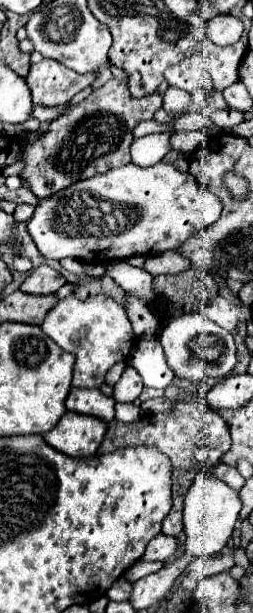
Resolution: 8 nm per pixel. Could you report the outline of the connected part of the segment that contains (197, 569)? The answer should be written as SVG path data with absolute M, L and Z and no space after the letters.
M230 553L218 555L218 557L210 557L210 559L194 559L188 569L186 569L186 577L182 581L182 587L192 593L194 587L208 575L220 573L220 571L230 571L230 567L234 565L234 559Z

